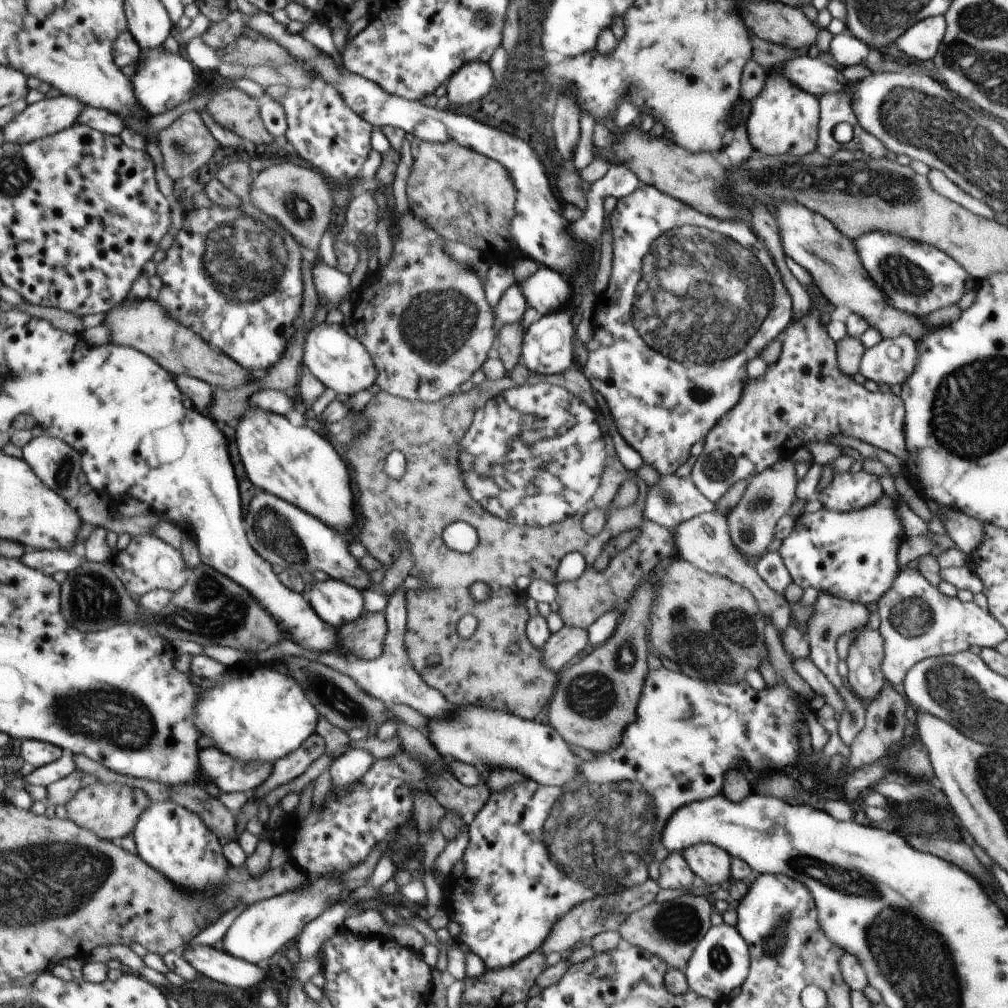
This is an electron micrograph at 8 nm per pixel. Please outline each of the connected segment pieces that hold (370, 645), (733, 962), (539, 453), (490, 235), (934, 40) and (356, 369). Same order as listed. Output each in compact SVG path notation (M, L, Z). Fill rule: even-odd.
M385 612L365 613L340 630L340 646L350 660L374 660L382 654L384 634L388 634Z
M726 923L712 925L698 941L686 968L689 990L712 1000L715 1004L730 997L730 992L744 984L750 970L750 951L746 940L735 926Z
M519 363L514 370L506 371L500 380L485 379L468 392L459 392L432 403L414 402L380 391L362 409L364 418L368 420L368 430L356 438L343 437L350 448L348 458L358 480L358 504L362 512L362 528L358 540L384 569L390 568L404 549L412 552L414 568L410 570L410 575L420 579L422 586L406 591L407 624L404 644L414 668L420 672L424 682L438 690L449 703L460 708L474 704L516 712L516 716L534 720L552 698L558 674L542 664L542 648L530 644L529 636L526 636L531 617L528 612L531 598L518 589L518 580L522 580L522 575L554 584L558 613L564 624L587 628L612 608L620 608L623 613L632 592L674 550L673 532L645 517L648 485L637 472L622 464L612 448L609 420L598 407L590 381L583 370L576 366L566 370L566 374L563 373L565 372L558 376L558 380L560 386L566 386L566 389L549 384L546 380L540 382L543 380L542 375ZM394 450L402 452L406 459L406 474L402 474L400 480L394 480L384 472L386 457ZM626 480L636 480L640 490L638 500L634 506L614 508L614 496L620 484ZM591 508L605 508L608 512L606 524L597 536L588 535L581 526L585 510ZM456 521L466 522L476 530L478 544L472 552L460 554L450 550L443 541L443 530ZM632 529L640 529L637 539L615 554L603 571L597 571L594 562L606 544L615 536ZM569 552L582 554L587 561L587 570L584 570L578 580L560 582L557 580L556 569ZM478 581L488 584L492 592L484 602L476 602L470 594L470 584ZM466 614L476 616L477 628L465 640L458 636L456 626ZM511 643L519 645L518 653L509 652ZM433 655L439 656L441 661L439 665L428 668L426 658Z
M420 141L418 154L414 158L414 166L406 184L406 195L412 205L413 214L428 222L438 234L446 240L460 241L468 244L481 252L481 256L487 262L495 262L500 259L507 267L513 270L515 262L502 259L510 248L510 242L514 241L510 234L510 224L516 215L517 190L513 186L513 177L509 170L504 169L497 161L473 152L458 145L456 142L432 143Z
M945 15L928 17L908 28L894 44L908 58L918 62L933 60L946 32Z
M329 320L319 324L307 337L304 363L326 384L347 399L377 384L378 370L369 350L358 337L348 335L344 324L332 324Z

